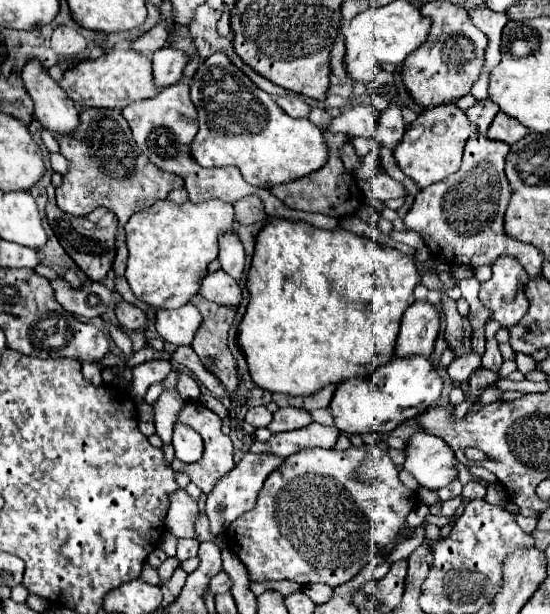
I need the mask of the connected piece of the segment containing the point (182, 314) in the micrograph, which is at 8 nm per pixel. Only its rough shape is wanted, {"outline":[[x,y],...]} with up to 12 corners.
{"outline":[[192,303],[156,313],[158,335],[190,345],[202,315]]}

